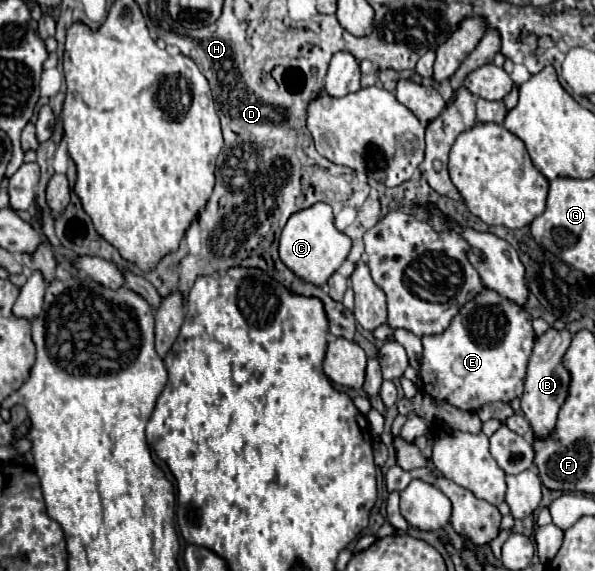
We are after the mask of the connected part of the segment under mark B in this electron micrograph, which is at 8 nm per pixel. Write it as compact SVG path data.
M549 329L545 335L537 337L537 341L535 341L533 355L531 355L529 367L527 367L525 391L521 395L521 409L527 417L527 421L531 423L531 431L533 431L535 441L547 439L555 433L557 415L569 397L571 375L563 367L563 357L569 349L569 343L571 343L571 333L569 331L555 331L555 329Z

